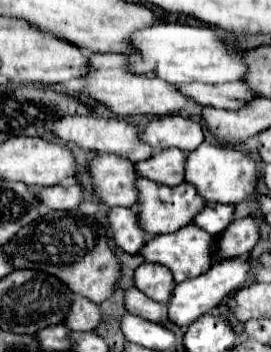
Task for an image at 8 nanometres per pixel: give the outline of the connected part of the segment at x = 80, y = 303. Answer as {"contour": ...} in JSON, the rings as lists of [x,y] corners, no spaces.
{"contour":[[[77,295],[63,323],[73,331],[95,331],[101,325],[101,321],[103,321],[103,309],[97,303]]]}

